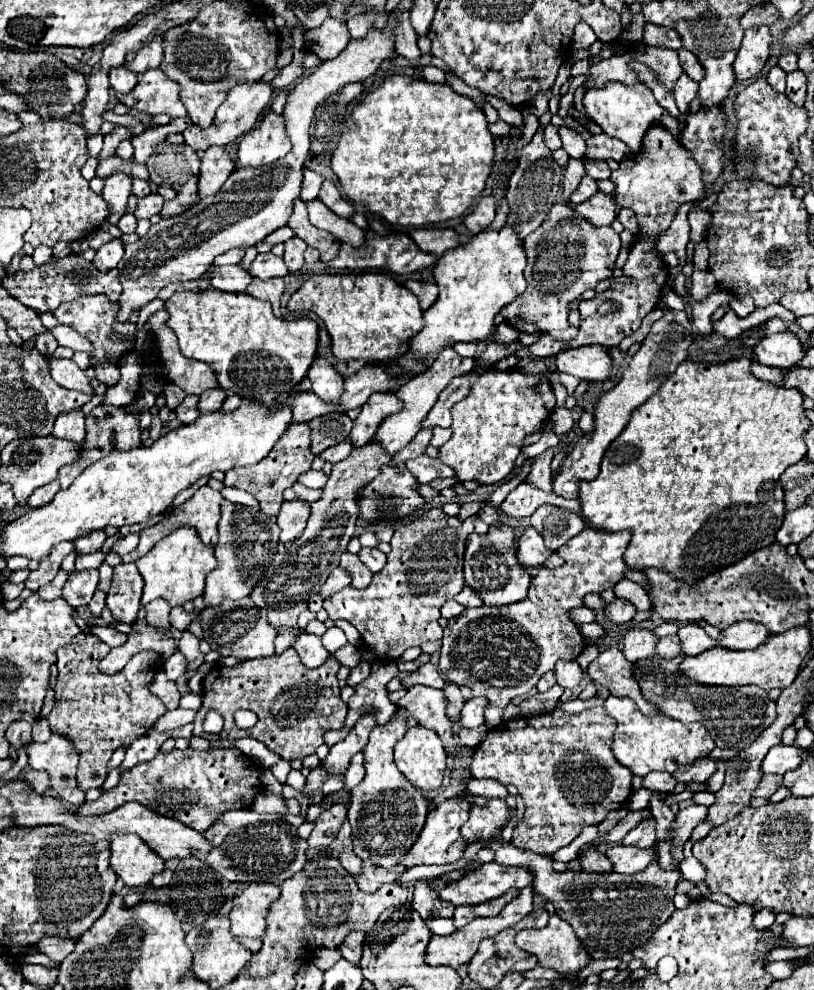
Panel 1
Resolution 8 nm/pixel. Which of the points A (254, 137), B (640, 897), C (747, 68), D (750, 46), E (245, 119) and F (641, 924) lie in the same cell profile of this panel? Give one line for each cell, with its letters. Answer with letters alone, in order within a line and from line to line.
A
B F
C D
E

